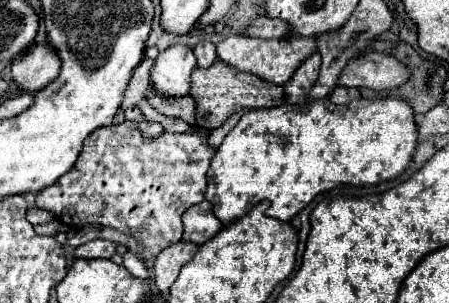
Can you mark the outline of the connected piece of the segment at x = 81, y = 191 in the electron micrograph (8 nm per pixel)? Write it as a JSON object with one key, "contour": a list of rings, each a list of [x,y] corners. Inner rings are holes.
{"contour":[[[136,121],[100,127],[84,141],[82,153],[72,171],[60,177],[58,183],[50,185],[48,189],[42,189],[36,195],[36,207],[56,213],[56,219],[68,229],[84,225],[102,225],[116,229],[128,237],[134,237],[134,241],[140,245],[136,257],[146,263],[148,259],[156,257],[162,249],[166,249],[170,243],[182,237],[182,213],[204,199],[210,157],[214,157],[216,153],[216,147],[208,143],[208,137],[210,131],[198,125],[192,125],[186,133],[164,131],[162,135],[152,139],[146,139],[142,135]]]}

